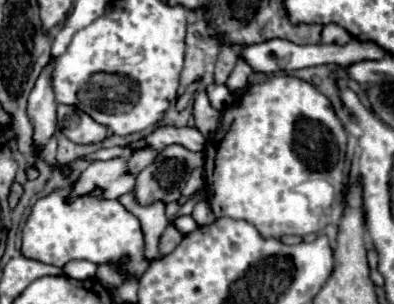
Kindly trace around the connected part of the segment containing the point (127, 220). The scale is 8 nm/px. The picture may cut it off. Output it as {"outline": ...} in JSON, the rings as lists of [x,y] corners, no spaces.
{"outline":[[[72,183],[64,189],[54,189],[48,197],[34,203],[28,221],[22,231],[22,255],[40,263],[64,267],[68,261],[86,259],[96,265],[118,265],[124,279],[140,279],[150,261],[144,257],[144,237],[140,221],[126,211],[118,199],[104,199],[102,189],[94,189],[88,195],[72,201]]]}

